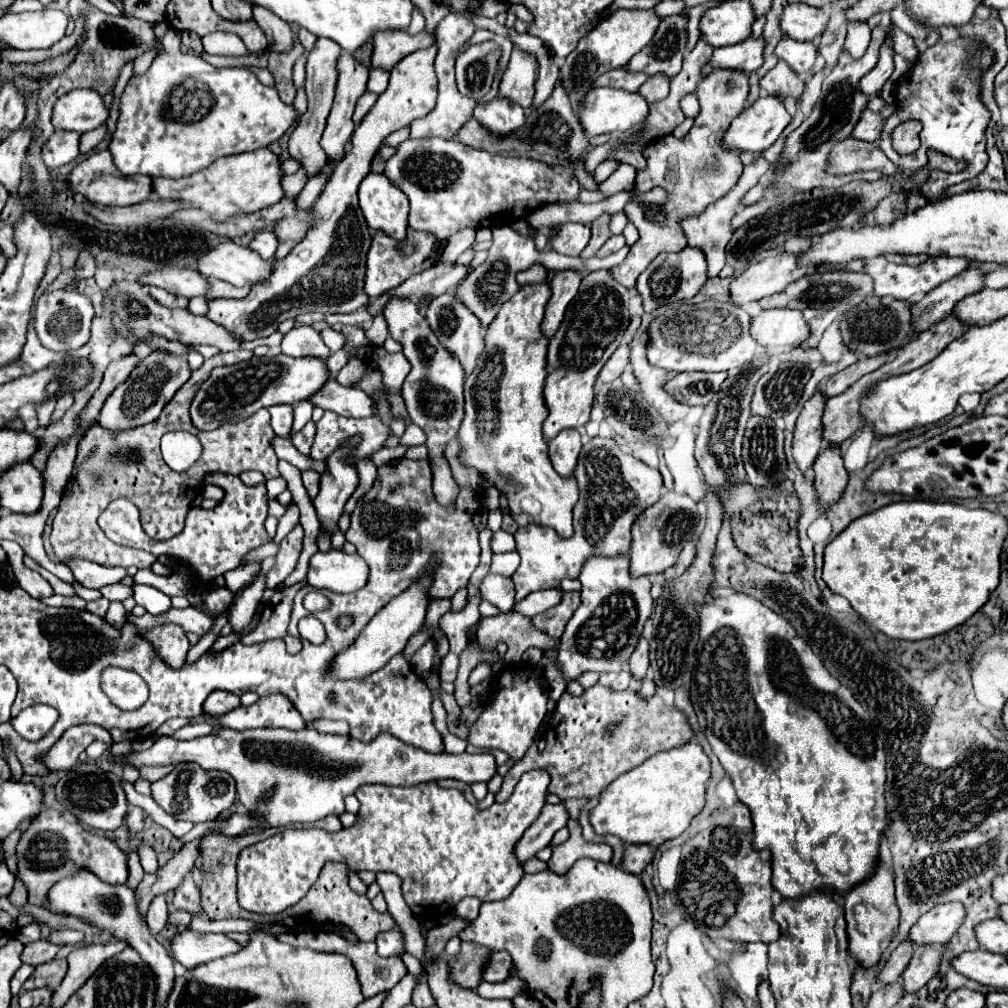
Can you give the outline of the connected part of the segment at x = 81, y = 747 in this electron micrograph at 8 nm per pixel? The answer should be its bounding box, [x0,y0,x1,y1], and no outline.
[43,725,113,771]

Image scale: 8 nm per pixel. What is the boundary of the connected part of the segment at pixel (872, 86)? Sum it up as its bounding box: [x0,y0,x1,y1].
[859,35,893,99]

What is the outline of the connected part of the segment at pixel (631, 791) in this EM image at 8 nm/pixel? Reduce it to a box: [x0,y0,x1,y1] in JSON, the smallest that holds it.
[589,741,711,843]

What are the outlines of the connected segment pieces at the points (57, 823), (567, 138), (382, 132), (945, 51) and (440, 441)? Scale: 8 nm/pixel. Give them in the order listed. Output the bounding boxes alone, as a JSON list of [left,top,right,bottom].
[[17,809,129,905],[457,83,599,191],[205,45,437,341],[879,37,991,203],[383,299,465,507]]

